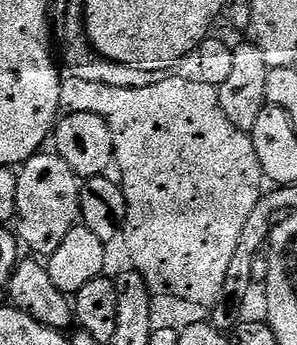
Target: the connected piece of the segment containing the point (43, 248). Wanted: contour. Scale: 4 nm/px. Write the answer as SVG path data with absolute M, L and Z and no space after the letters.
M41 151L25 161L18 169L18 237L25 250L33 249L35 256L47 259L58 251L66 235L80 221L81 178L55 151Z

